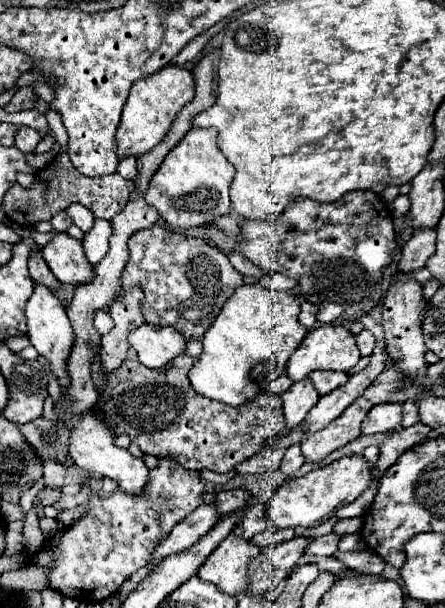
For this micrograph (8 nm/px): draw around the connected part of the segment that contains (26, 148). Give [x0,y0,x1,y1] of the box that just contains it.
[16,126,40,152]

